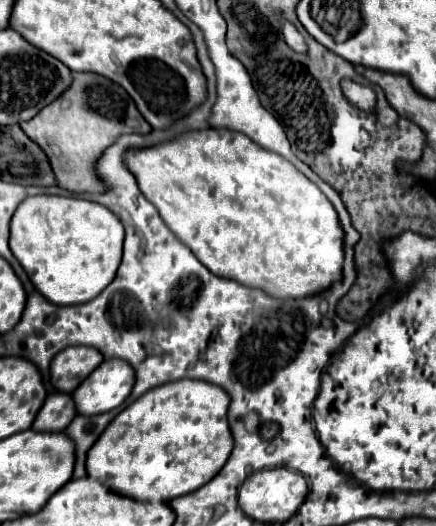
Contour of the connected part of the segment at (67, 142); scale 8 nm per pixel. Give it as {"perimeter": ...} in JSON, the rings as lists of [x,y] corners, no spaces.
{"perimeter":[[[75,73],[75,83],[71,85],[71,91],[67,91],[67,95],[63,95],[63,99],[51,103],[51,107],[45,107],[43,111],[39,111],[39,115],[35,115],[35,119],[25,121],[21,125],[21,129],[35,143],[39,143],[39,147],[43,147],[43,151],[47,151],[47,157],[51,159],[51,167],[57,177],[57,185],[67,191],[73,191],[73,193],[103,193],[103,191],[107,191],[103,179],[97,173],[97,161],[103,155],[103,151],[111,143],[115,143],[121,135],[151,133],[151,125],[137,111],[135,101],[129,97],[129,93],[123,87],[119,87],[117,83],[113,83],[111,79],[95,75],[95,73]]]}

